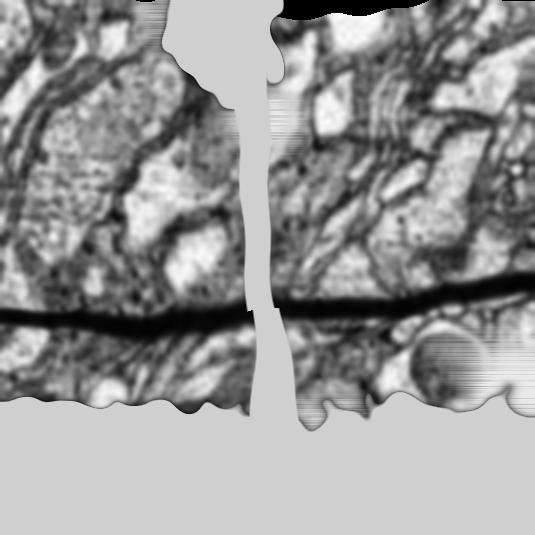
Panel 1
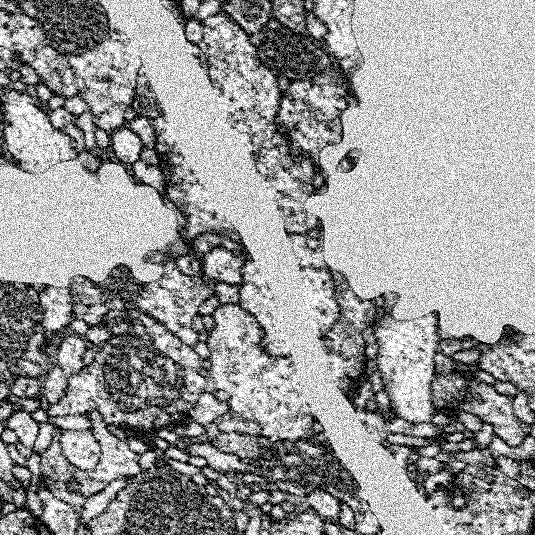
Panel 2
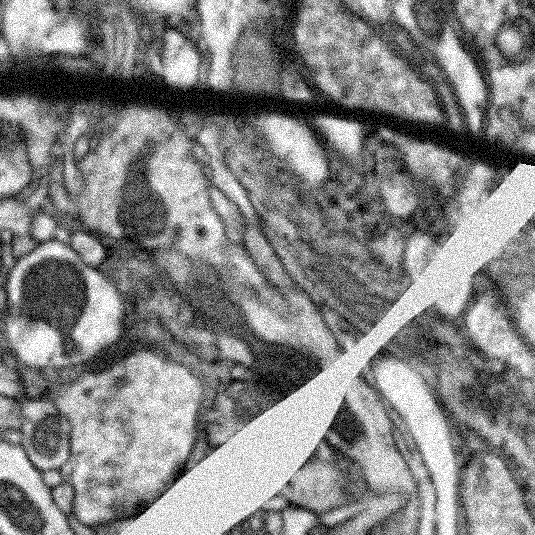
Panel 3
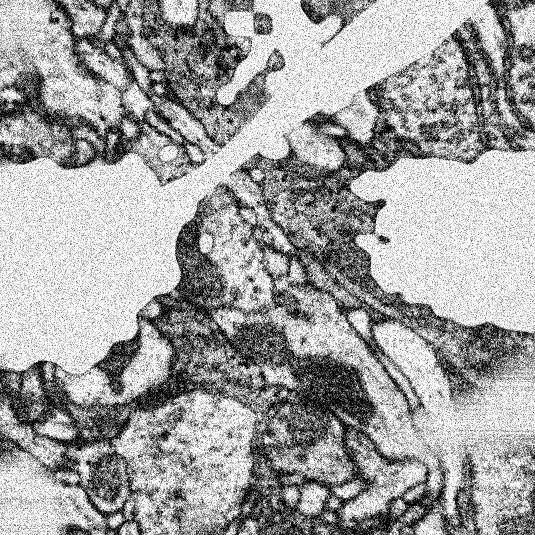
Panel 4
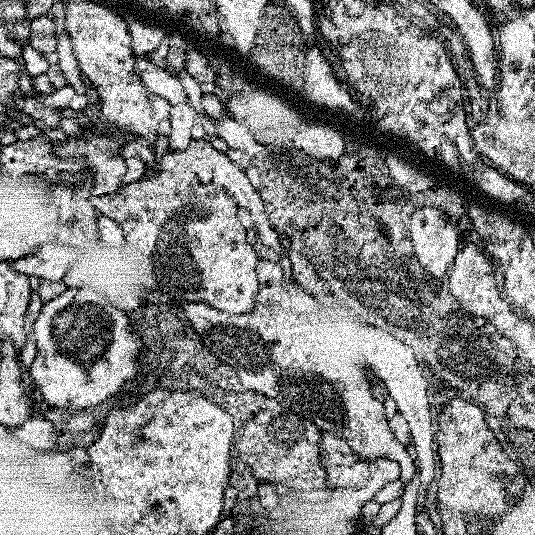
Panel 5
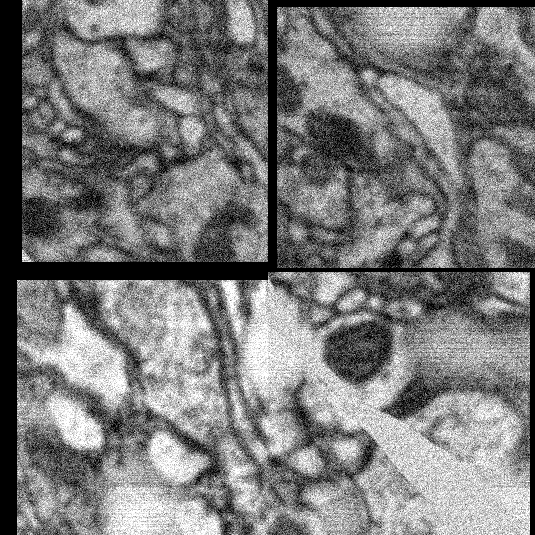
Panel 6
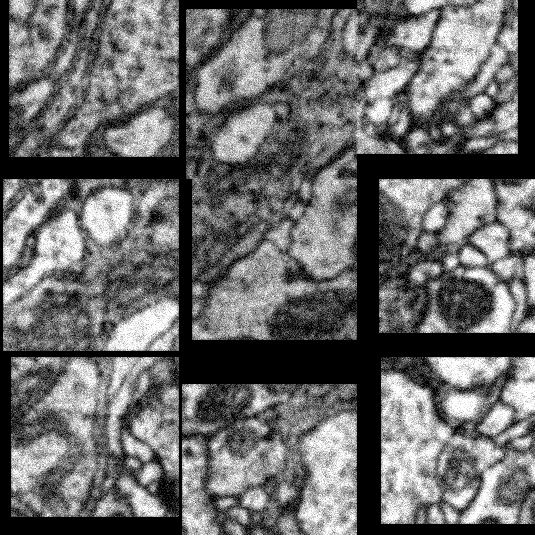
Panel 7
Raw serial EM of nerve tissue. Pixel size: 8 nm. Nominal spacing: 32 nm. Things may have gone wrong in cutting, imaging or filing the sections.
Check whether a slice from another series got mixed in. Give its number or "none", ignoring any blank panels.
2

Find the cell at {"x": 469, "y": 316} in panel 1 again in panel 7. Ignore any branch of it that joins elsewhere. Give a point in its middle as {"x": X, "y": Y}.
{"x": 505, "y": 268}

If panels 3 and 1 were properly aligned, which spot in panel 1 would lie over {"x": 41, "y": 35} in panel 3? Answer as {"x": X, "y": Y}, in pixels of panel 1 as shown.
{"x": 475, "y": 93}

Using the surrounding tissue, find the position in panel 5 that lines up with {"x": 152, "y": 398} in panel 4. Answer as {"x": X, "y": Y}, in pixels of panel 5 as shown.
{"x": 126, "y": 397}

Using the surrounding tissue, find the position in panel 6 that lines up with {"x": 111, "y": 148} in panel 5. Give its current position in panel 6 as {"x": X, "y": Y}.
{"x": 112, "y": 169}

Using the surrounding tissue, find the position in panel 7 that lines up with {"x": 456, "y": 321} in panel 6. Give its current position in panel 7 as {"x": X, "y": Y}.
{"x": 386, "y": 291}

